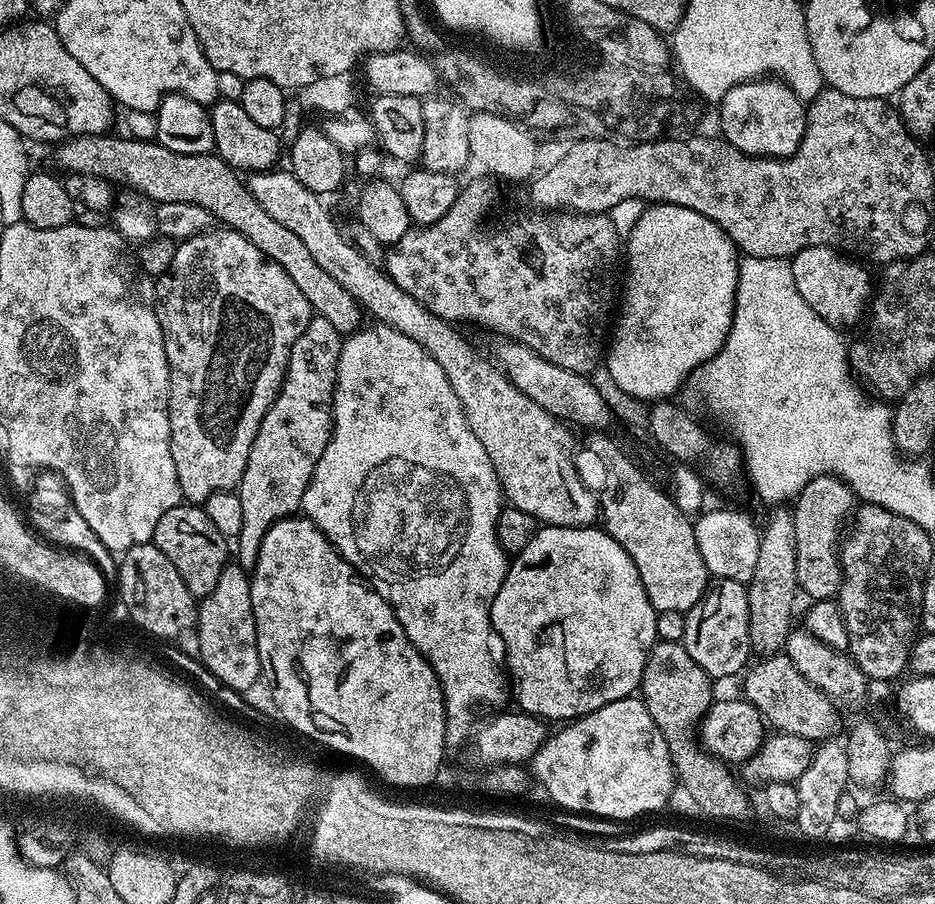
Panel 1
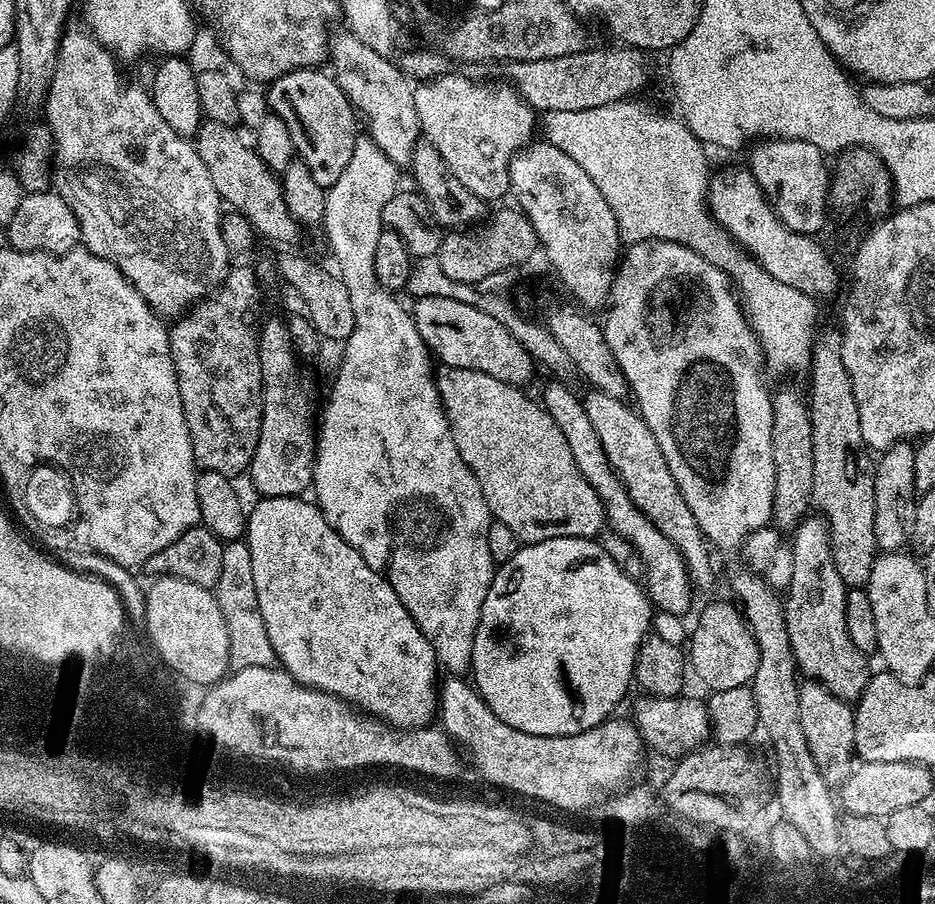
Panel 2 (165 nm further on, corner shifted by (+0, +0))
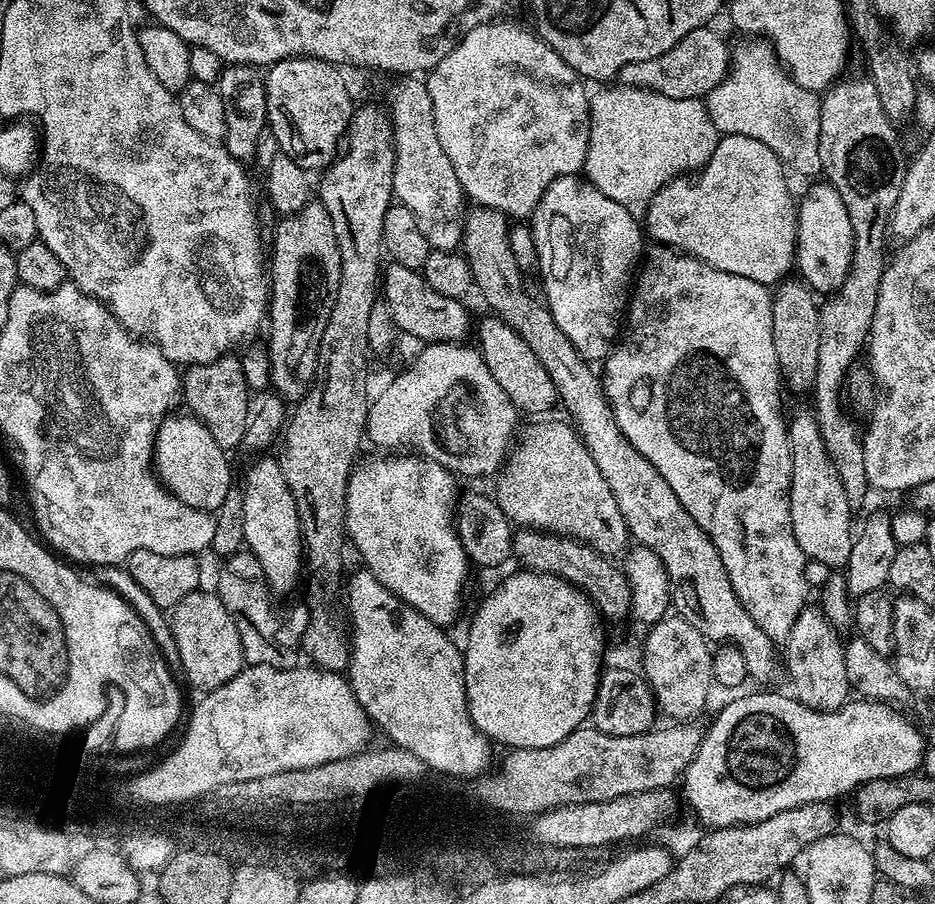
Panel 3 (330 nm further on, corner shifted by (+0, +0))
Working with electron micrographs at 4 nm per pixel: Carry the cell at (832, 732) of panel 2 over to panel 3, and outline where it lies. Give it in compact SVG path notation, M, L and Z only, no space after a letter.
M806 606L798 614L788 639L782 644L782 664L786 669L786 680L788 676L792 683L791 695L819 712L838 710L850 699L844 644L840 636L838 629L826 618L823 608Z

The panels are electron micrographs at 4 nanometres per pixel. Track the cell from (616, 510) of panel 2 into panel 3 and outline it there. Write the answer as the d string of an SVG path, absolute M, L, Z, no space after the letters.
M487 314L480 320L480 325L475 325L474 336L478 341L480 353L484 355L486 366L490 366L490 374L494 374L494 382L506 390L506 398L514 402L516 408L521 412L548 412L552 407L557 407L558 397L556 387L546 374L546 366L538 362L534 350L526 346L526 341L522 339L522 334L514 330L495 314Z

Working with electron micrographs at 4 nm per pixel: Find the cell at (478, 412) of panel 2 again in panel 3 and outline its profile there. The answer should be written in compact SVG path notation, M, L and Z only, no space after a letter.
M548 420L545 424L532 424L524 433L519 433L518 439L511 445L510 451L499 469L496 480L494 499L511 520L513 525L526 528L538 528L542 532L557 532L560 536L573 536L597 548L604 556L619 557L619 552L630 544L626 518L618 508L614 498L614 490L602 478L602 470L594 466L594 458L571 423L563 424L560 420Z

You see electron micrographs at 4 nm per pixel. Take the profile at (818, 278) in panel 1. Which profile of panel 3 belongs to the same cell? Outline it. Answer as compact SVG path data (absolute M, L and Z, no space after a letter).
M742 134L721 135L714 154L704 163L703 168L695 174L676 176L669 184L662 186L658 190L658 194L654 194L654 198L648 203L648 209L644 211L642 217L643 227L655 243L668 244L679 252L687 252L689 256L694 256L718 270L726 270L726 274L742 274L742 278L754 278L754 282L759 284L776 286L791 273L788 271L793 271L796 258L796 210L798 204L794 196L792 200L792 192L788 189L788 180L784 177L784 172L786 173L786 165L780 161L778 154L774 154L774 150L770 150L770 146L766 146L766 142L758 142L758 138L750 138Z

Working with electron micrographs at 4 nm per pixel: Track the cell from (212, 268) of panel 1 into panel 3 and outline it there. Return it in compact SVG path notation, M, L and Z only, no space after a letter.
M232 354L205 364L191 365L182 376L182 400L188 403L187 411L203 422L206 430L214 434L214 442L218 442L218 446L225 450L239 449L244 443L250 417L248 395L250 389L242 374L242 366Z

